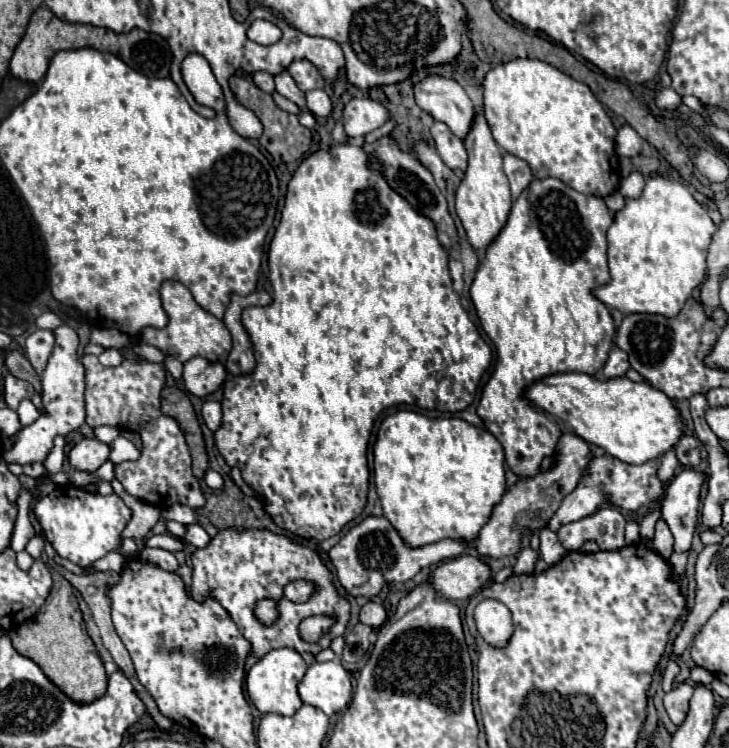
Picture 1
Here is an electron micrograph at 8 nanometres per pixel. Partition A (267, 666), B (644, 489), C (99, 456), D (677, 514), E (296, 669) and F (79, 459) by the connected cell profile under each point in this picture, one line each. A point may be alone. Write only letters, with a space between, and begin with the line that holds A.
A E
B
C F
D

